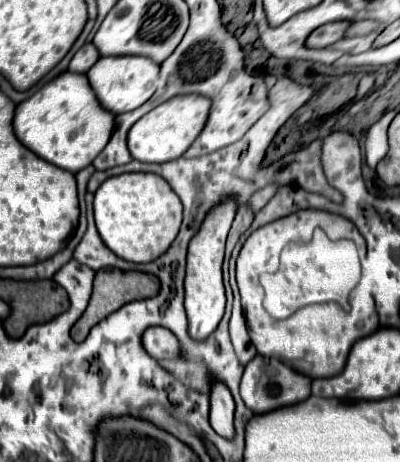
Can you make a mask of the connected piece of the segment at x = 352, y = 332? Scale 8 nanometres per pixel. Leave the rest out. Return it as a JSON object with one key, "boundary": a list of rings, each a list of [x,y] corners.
{"boundary":[[[300,210],[298,214],[290,214],[284,216],[282,220],[274,220],[274,224],[266,224],[248,236],[236,260],[236,280],[242,296],[242,310],[246,316],[252,344],[256,346],[258,354],[266,358],[278,358],[286,364],[304,362],[308,364],[304,368],[308,370],[310,378],[330,378],[342,372],[352,344],[378,330],[378,314],[374,310],[372,300],[368,302],[350,300],[350,312],[344,312],[334,302],[318,302],[318,304],[308,304],[298,312],[294,312],[292,316],[280,320],[274,320],[266,314],[265,291],[259,281],[264,274],[258,276],[258,272],[266,268],[266,260],[274,260],[274,256],[280,256],[278,248],[282,248],[282,244],[286,244],[286,240],[290,240],[290,236],[294,236],[298,228],[322,228],[330,240],[348,238],[358,246],[362,256],[366,254],[366,242],[362,240],[358,228],[354,228],[354,224],[344,216],[336,216],[322,210]]]}

